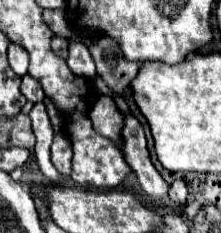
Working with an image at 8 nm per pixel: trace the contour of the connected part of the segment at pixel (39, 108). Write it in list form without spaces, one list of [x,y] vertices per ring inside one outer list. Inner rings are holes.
[[[44,102],[34,104],[32,112],[32,128],[34,128],[34,136],[36,136],[36,146],[34,146],[34,154],[36,154],[36,162],[40,166],[40,172],[48,178],[48,182],[56,184],[62,180],[62,176],[54,170],[54,166],[50,164],[50,144],[54,138],[54,130],[50,126],[48,114],[46,114],[46,106]]]

